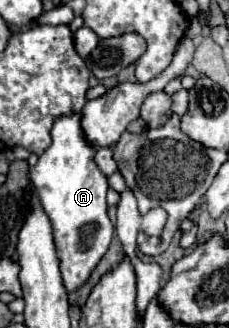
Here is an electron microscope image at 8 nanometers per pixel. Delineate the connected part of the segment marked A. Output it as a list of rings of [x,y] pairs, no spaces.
[[[63,114],[53,122],[51,146],[39,156],[29,178],[35,186],[41,206],[53,224],[55,246],[61,266],[61,276],[67,292],[75,292],[91,274],[95,264],[107,252],[113,224],[107,216],[107,176],[95,166],[97,148],[89,144],[81,128],[81,114]]]

